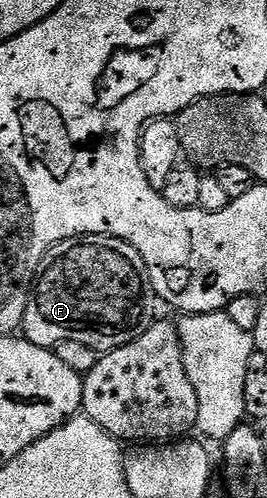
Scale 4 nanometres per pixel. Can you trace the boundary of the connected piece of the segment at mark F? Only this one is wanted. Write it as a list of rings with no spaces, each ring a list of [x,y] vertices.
[[[81,234],[56,243],[46,253],[20,330],[26,341],[37,346],[53,348],[64,340],[77,340],[79,344],[88,344],[88,348],[96,348],[99,355],[103,355],[124,344],[132,344],[136,336],[144,336],[144,332],[163,317],[162,306],[163,295],[158,293],[150,264],[144,260],[139,247],[107,234]]]

